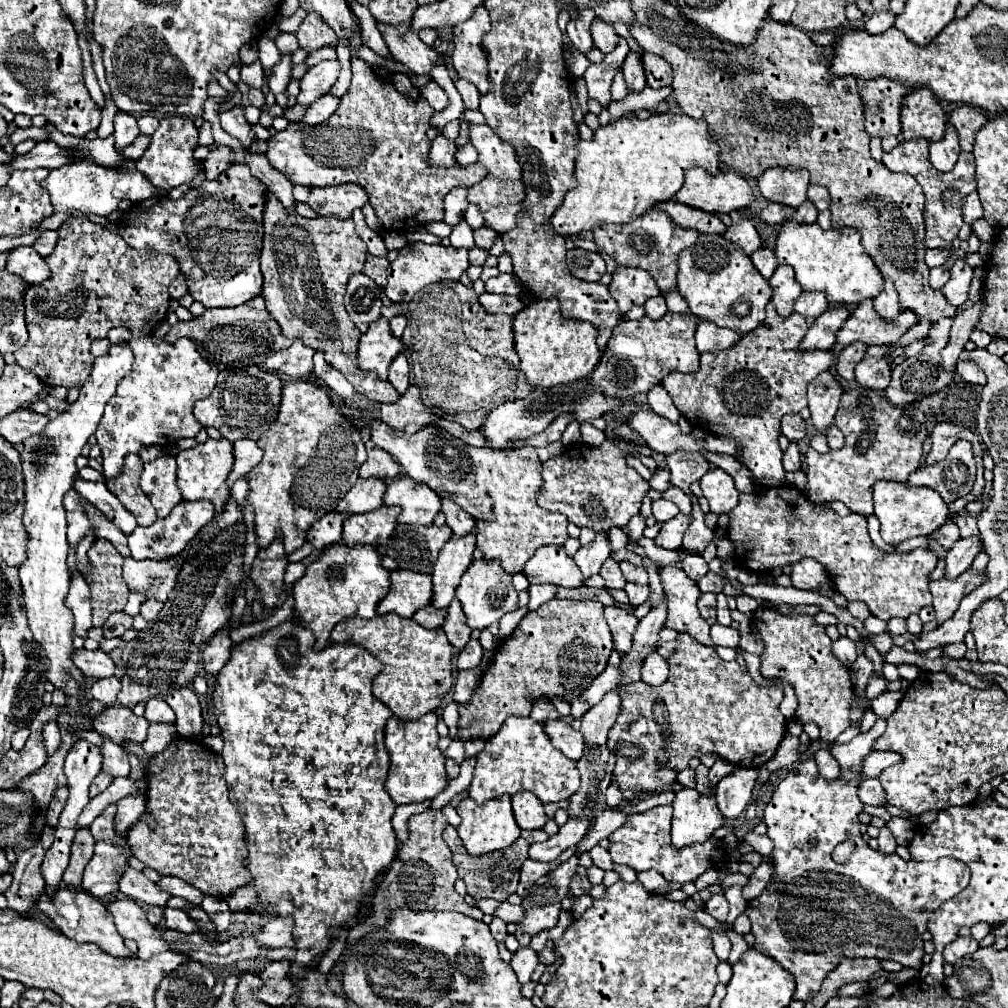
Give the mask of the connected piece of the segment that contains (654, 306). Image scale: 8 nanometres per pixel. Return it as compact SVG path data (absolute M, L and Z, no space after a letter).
M662 295L648 299L648 301L644 303L644 309L646 309L646 317L650 317L650 319L654 319L654 321L656 321L656 319L662 319L662 317L668 313L666 301L664 301Z

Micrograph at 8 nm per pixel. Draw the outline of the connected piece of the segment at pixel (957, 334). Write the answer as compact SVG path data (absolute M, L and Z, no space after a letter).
M984 301L974 303L972 307L966 307L964 311L960 311L952 323L950 329L950 341L948 345L942 349L942 367L946 371L956 371L956 363L958 363L958 355L962 353L964 345L970 339L970 333L976 329L976 323L982 315L984 309Z

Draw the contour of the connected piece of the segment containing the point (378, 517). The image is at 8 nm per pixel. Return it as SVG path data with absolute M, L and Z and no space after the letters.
M386 505L364 515L352 515L344 523L342 537L348 545L356 543L384 545L396 527L396 517L398 507L386 507Z

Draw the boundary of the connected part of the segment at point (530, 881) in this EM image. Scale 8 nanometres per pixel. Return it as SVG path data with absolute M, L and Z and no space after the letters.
M568 848L560 854L560 856L550 863L540 863L540 861L534 861L534 859L526 859L522 863L522 869L520 869L520 885L518 885L518 893L526 893L542 875L550 873L556 866L567 859L569 859L575 853L574 848Z

